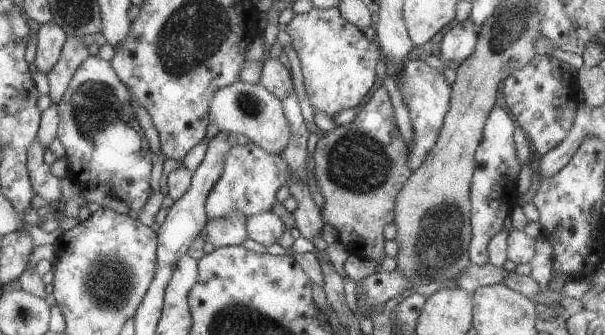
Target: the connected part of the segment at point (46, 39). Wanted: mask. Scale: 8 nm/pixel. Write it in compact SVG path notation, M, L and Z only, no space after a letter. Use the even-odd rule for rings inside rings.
M52 22L41 24L36 33L38 36L38 48L34 63L38 71L47 75L59 61L67 33L63 27Z

